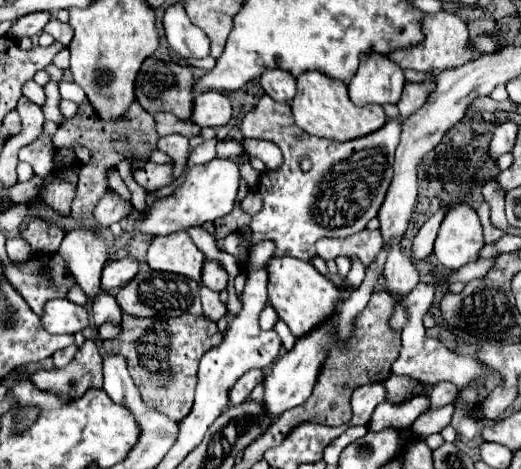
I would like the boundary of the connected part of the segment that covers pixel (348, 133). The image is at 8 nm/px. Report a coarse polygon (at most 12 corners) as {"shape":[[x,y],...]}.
{"shape":[[297,76],[295,124],[341,142],[375,132],[381,106],[351,104],[347,84]]}

